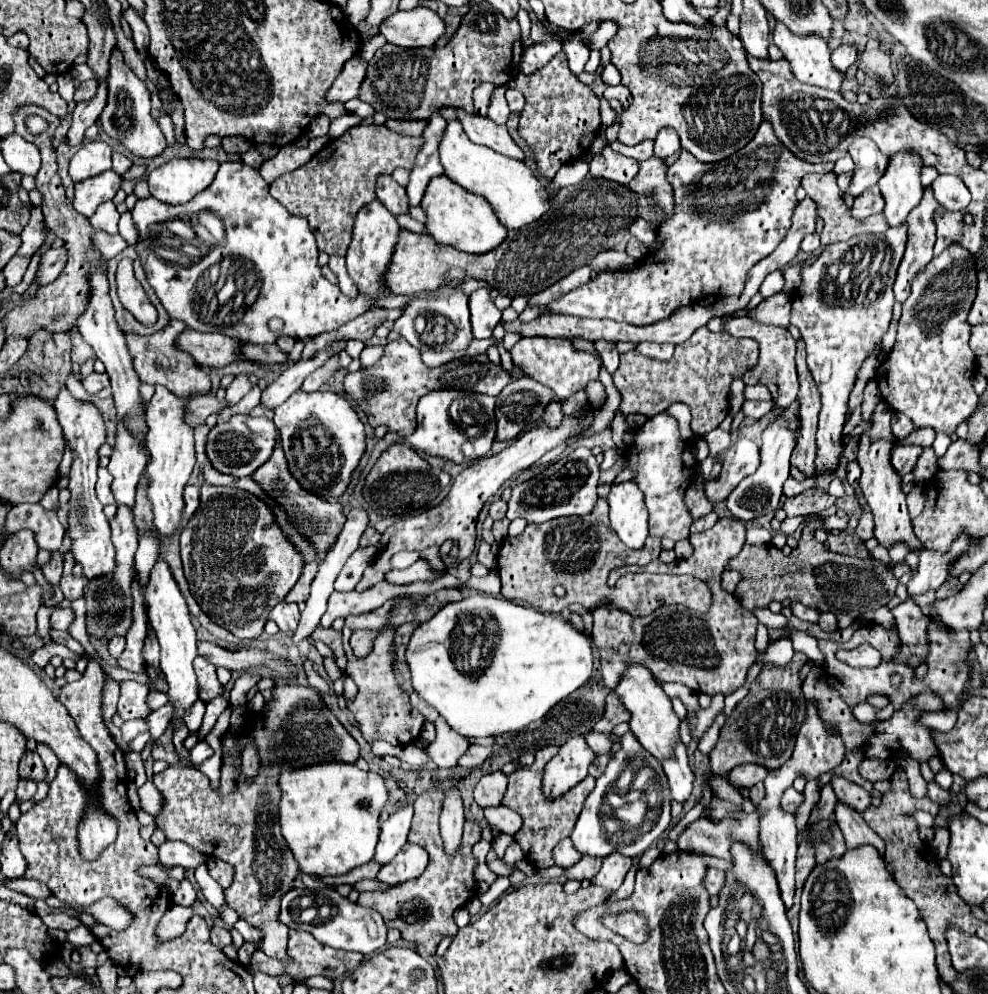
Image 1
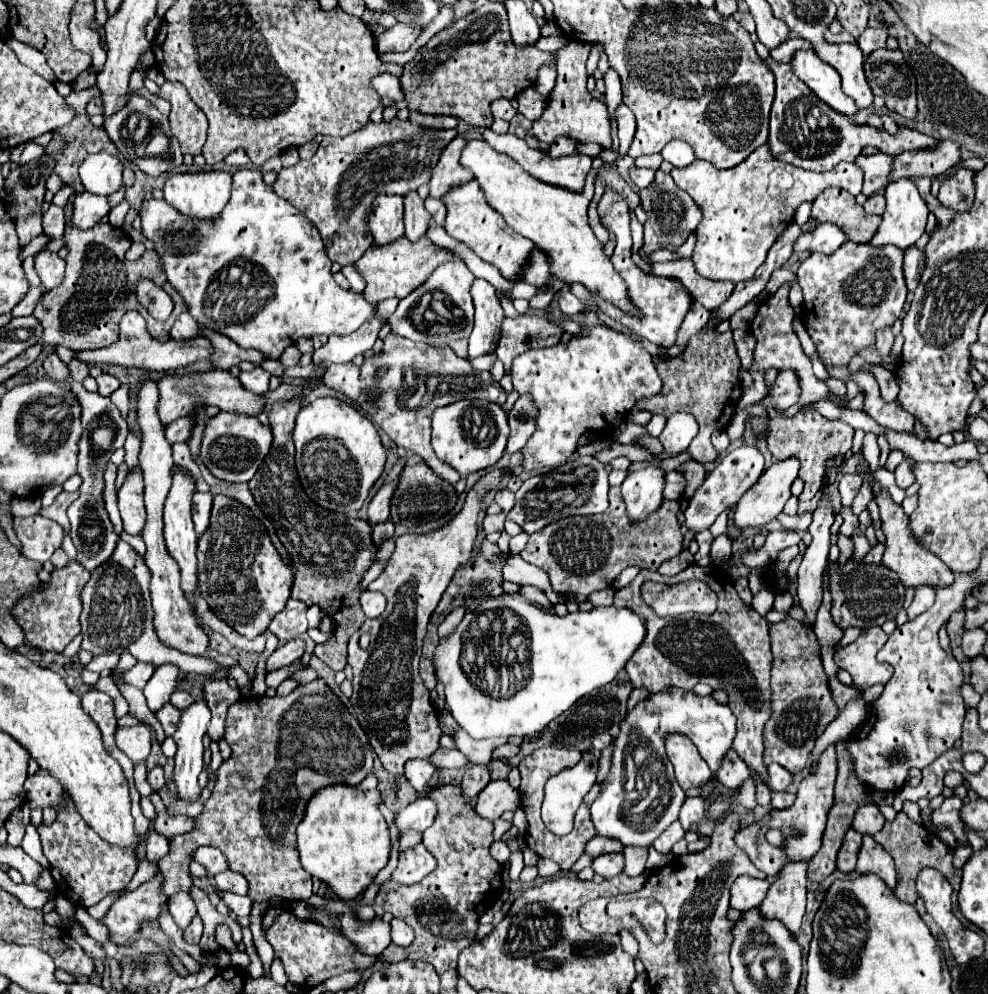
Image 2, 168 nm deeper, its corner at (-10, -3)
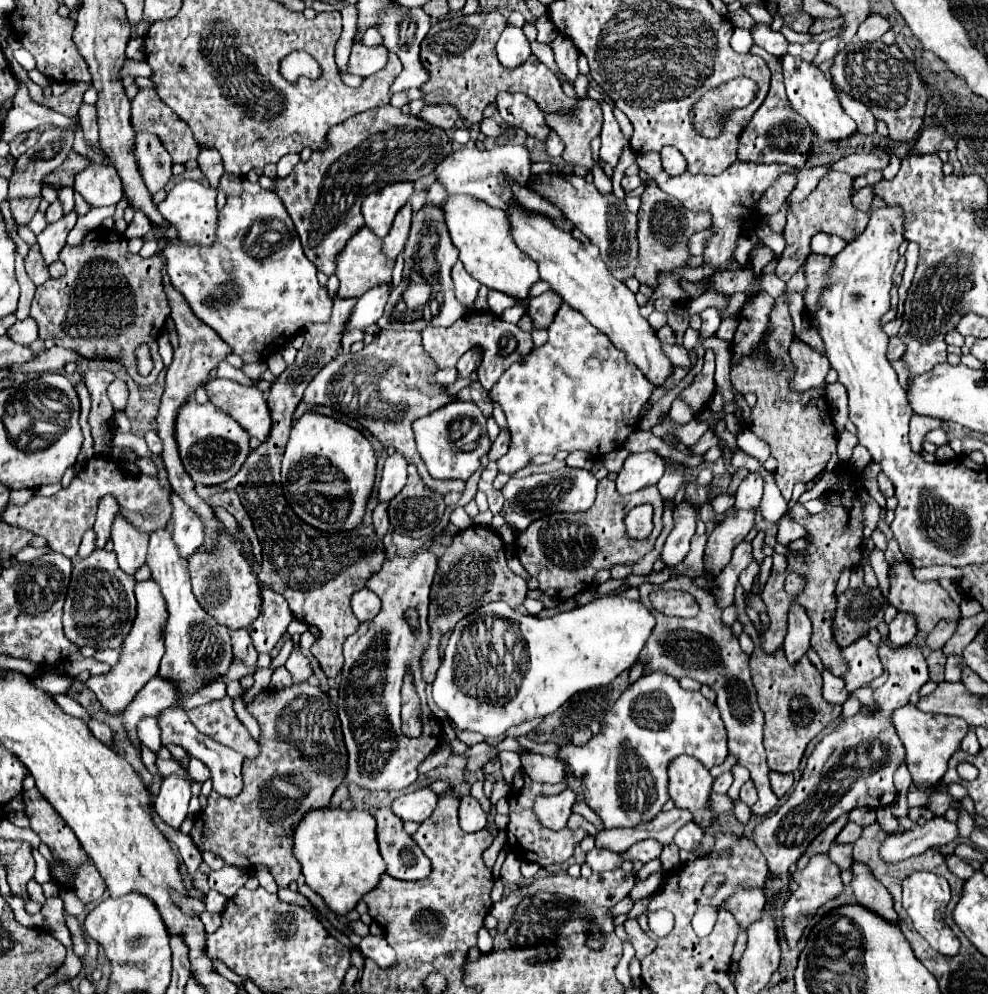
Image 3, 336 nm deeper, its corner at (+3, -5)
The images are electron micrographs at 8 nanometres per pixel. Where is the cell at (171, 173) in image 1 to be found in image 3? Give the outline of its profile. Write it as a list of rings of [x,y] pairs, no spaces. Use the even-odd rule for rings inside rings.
[[[181,180],[177,182],[165,202],[159,204],[159,212],[165,216],[169,224],[175,226],[177,238],[185,244],[199,244],[199,246],[209,246],[217,238],[217,204],[215,204],[217,190],[209,188],[207,184],[199,184],[195,180]]]

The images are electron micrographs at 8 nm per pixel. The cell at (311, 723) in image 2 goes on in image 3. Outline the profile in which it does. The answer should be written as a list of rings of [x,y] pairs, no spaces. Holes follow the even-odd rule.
[[[307,682],[293,684],[293,686],[283,688],[283,690],[265,690],[265,692],[261,692],[261,694],[253,700],[251,706],[247,706],[247,710],[257,718],[257,722],[259,722],[259,726],[261,726],[261,754],[259,754],[257,758],[253,758],[253,760],[245,758],[245,762],[243,762],[243,780],[245,780],[245,786],[243,786],[243,792],[239,794],[239,798],[223,798],[223,796],[215,794],[215,792],[209,794],[209,798],[207,798],[209,804],[207,804],[207,808],[195,818],[195,826],[193,826],[193,830],[191,830],[189,836],[191,836],[191,840],[195,842],[195,846],[197,846],[201,852],[211,850],[211,852],[219,854],[219,856],[225,860],[225,864],[233,864],[233,866],[239,866],[239,868],[247,868],[247,864],[269,864],[271,874],[275,876],[277,886],[279,886],[279,888],[285,888],[285,886],[289,886],[291,882],[295,882],[297,876],[301,874],[301,864],[299,864],[299,860],[293,856],[293,832],[295,832],[299,820],[303,820],[303,816],[305,816],[311,808],[325,808],[325,806],[329,806],[329,800],[331,800],[335,788],[343,782],[343,772],[347,770],[347,750],[345,750],[345,746],[343,746],[343,736],[341,736],[341,730],[339,730],[337,706],[329,700],[327,694],[323,694],[319,688],[315,688],[315,686],[311,686],[311,684],[307,684]]]

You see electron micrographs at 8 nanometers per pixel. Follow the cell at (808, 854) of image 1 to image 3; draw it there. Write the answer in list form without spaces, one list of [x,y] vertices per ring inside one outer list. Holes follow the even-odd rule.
[[[843,816],[843,818],[839,818],[837,822],[833,822],[831,826],[827,826],[827,828],[811,842],[811,846],[807,846],[807,850],[801,854],[801,858],[797,860],[797,868],[803,868],[813,854],[827,852],[829,846],[831,846],[831,842],[835,840],[835,836],[841,832],[841,828],[843,828],[845,824],[847,824],[847,816]]]

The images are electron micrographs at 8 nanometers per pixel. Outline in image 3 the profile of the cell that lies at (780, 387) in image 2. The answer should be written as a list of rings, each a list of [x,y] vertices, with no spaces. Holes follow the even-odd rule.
[[[795,340],[791,344],[789,354],[797,368],[795,378],[793,378],[795,390],[809,390],[825,382],[825,376],[829,372],[829,360],[825,354],[813,350],[809,344],[801,340]]]

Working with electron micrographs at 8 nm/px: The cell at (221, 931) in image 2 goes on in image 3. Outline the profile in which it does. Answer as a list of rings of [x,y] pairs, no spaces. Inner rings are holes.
[[[203,910],[203,912],[201,912],[201,922],[203,922],[203,926],[205,926],[207,934],[213,934],[213,932],[221,926],[221,914]]]

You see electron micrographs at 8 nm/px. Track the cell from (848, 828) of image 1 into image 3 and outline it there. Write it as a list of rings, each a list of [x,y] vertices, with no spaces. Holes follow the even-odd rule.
[[[857,862],[853,864],[853,890],[855,890],[855,900],[859,906],[875,912],[883,920],[897,924],[897,912],[893,910],[893,900],[891,894],[887,894],[887,888],[881,886],[881,882],[867,870],[867,866],[859,866]]]

